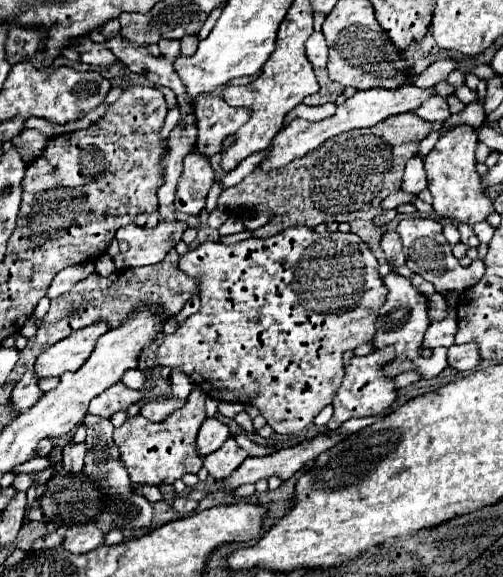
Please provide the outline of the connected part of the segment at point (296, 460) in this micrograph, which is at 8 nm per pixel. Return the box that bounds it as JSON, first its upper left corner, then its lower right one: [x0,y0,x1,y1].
[225,434,347,490]

